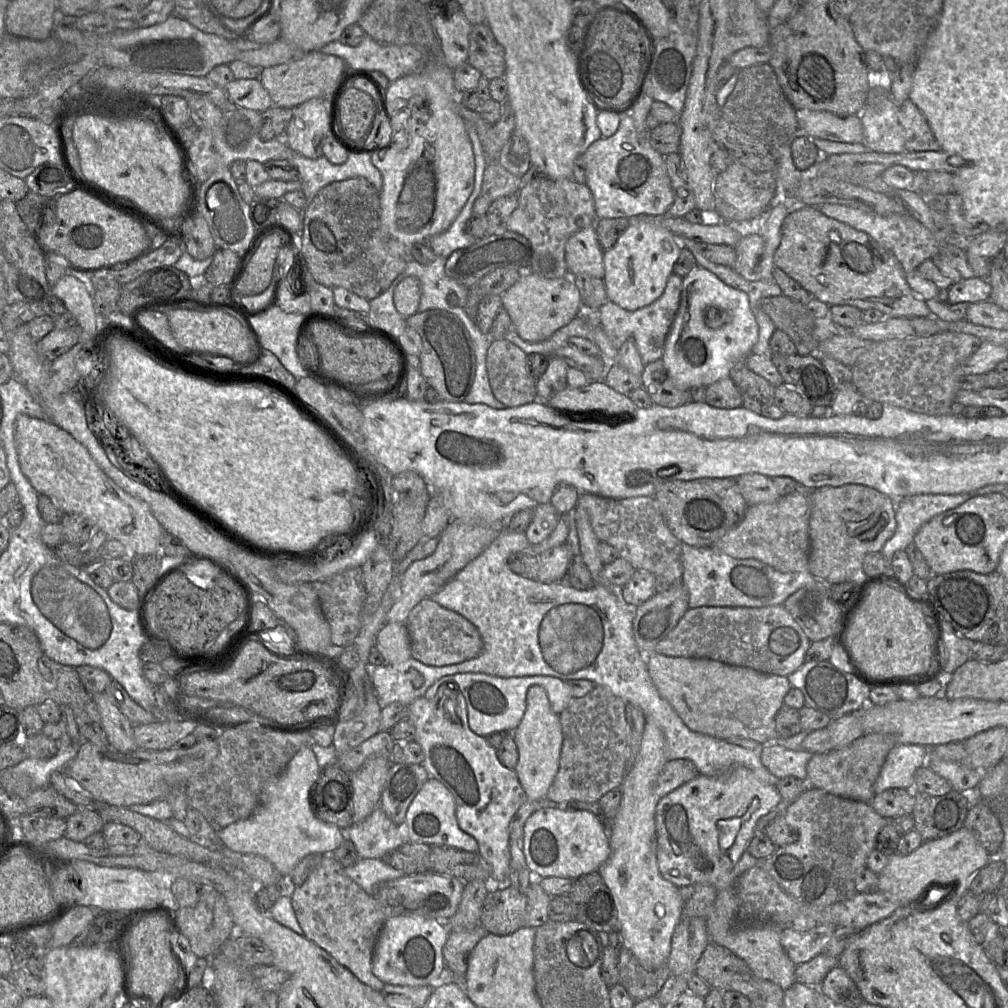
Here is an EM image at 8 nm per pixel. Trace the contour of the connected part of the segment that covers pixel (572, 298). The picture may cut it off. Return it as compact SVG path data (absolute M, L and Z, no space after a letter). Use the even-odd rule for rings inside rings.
M534 273L523 274L519 280L501 296L502 306L512 321L513 330L525 341L541 342L550 338L557 330L568 325L582 309L582 300L573 283L573 275L547 279Z

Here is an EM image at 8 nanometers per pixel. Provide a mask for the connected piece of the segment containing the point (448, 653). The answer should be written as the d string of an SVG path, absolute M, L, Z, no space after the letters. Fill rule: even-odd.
M432 598L423 599L412 609L405 626L411 641L412 658L425 665L458 664L482 651L483 642L478 629L462 615L440 606Z

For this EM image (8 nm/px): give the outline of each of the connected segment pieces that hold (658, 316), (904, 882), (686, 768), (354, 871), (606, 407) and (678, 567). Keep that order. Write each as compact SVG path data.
M671 274L662 295L644 308L628 311L607 301L597 310L599 314L599 326L608 337L612 346L618 351L629 338L633 338L641 361L645 366L651 362L661 360L666 338L679 308L681 290L682 277Z
M966 827L935 840L925 840L908 855L898 852L888 857L888 863L878 874L878 885L875 891L896 892L897 898L901 898L901 906L907 906L905 898L910 897L911 905L920 906L916 902L918 892L931 885L934 888L948 888L952 881L955 885L955 894L963 896L969 889L969 885L976 872L983 868L992 856L977 841L973 833Z
M687 759L668 761L656 781L655 791L662 798L694 779L699 774L695 764Z
M360 859L355 865L345 867L344 873L370 895L381 882L406 875L402 870L391 867L382 859Z
M591 381L581 388L566 386L547 404L559 411L563 409L603 411L607 416L609 414L630 414L633 421L637 408L628 395L616 392L604 381Z
M581 493L577 504L587 512L599 541L613 546L620 558L628 561L636 571L646 569L655 576L665 579L669 585L682 581L682 542L668 528L653 497L614 499Z

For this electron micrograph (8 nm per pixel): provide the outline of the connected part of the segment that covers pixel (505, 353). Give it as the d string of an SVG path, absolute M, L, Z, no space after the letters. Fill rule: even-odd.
M494 340L487 352L486 368L495 398L507 408L537 401L536 380L528 372L527 354L507 340Z

